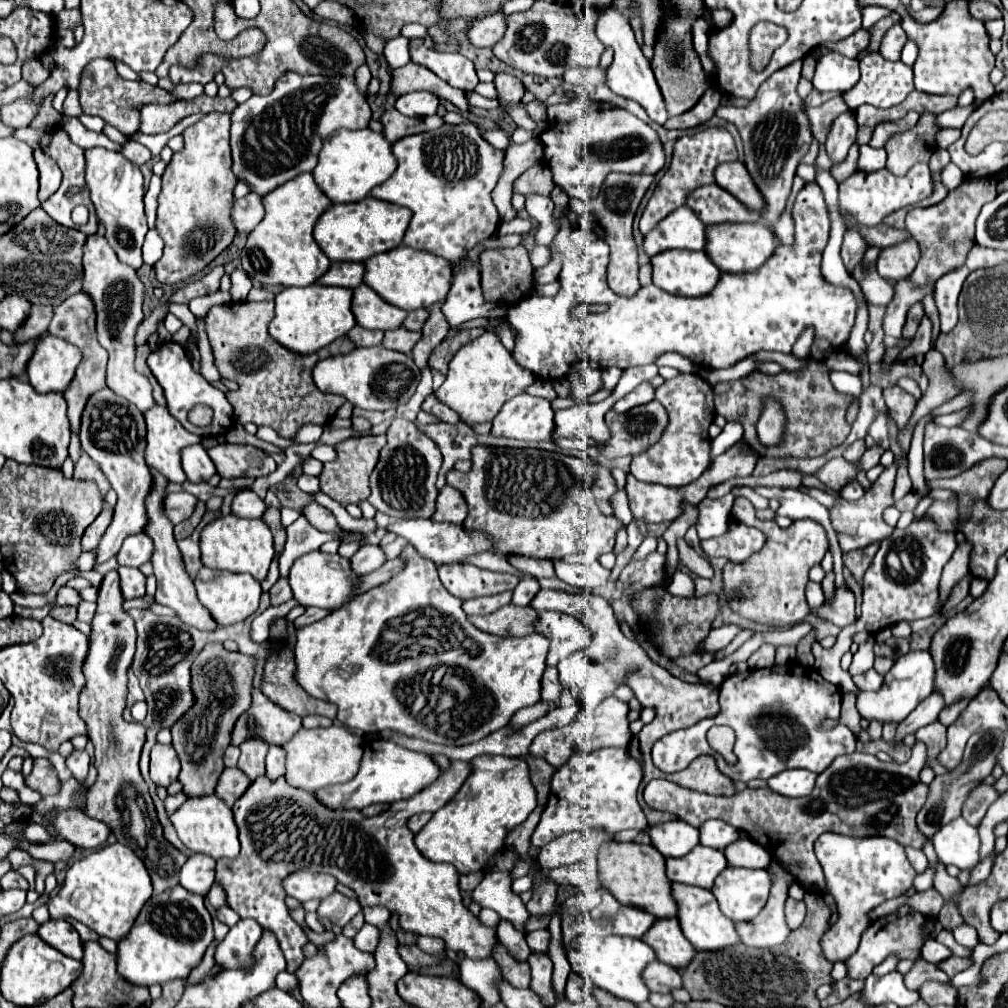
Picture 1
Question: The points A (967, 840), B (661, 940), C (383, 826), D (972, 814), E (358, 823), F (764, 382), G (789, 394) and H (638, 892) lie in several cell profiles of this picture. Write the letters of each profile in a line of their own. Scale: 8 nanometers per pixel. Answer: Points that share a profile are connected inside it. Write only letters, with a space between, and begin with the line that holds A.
A
B
C E
D
F G
H

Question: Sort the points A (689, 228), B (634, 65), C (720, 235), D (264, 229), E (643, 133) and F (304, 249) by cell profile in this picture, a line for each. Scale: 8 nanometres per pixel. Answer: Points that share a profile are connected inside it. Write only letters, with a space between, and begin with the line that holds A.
A
B
C
D F
E

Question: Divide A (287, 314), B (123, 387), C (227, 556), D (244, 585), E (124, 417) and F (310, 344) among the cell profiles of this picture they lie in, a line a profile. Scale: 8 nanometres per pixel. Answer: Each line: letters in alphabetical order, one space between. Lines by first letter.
A F
B
C
D
E

